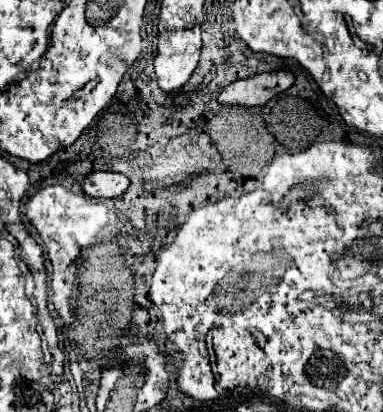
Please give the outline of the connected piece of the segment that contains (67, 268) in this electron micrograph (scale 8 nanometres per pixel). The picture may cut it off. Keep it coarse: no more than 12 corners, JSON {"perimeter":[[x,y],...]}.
{"perimeter":[[62,185],[26,201],[68,329],[74,263],[108,223],[102,201]]}

